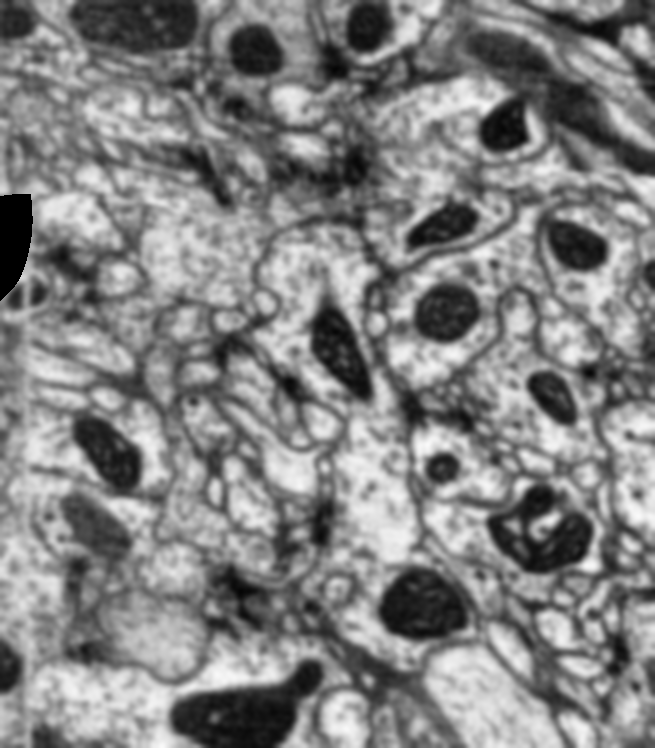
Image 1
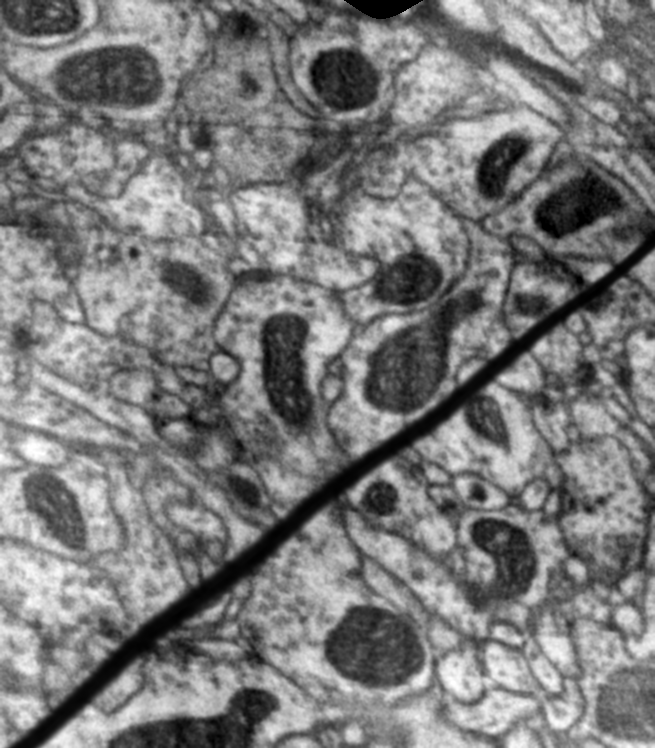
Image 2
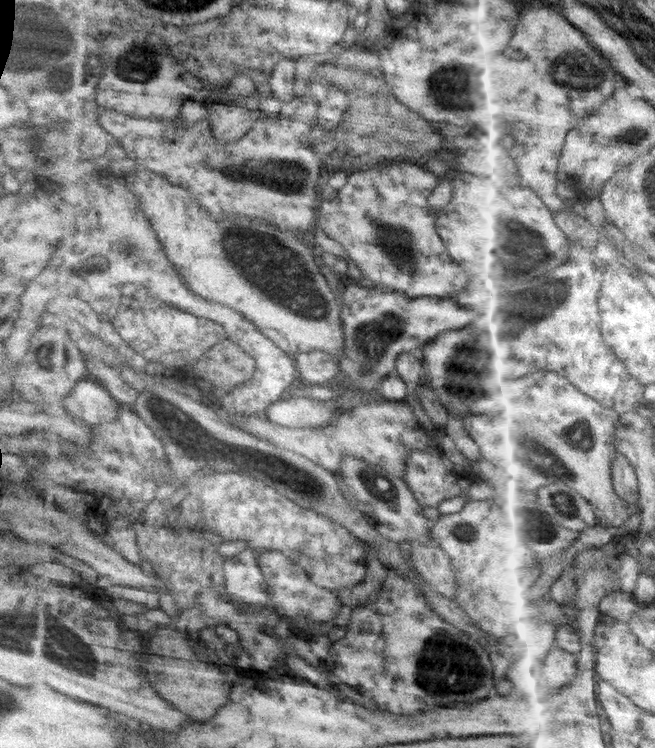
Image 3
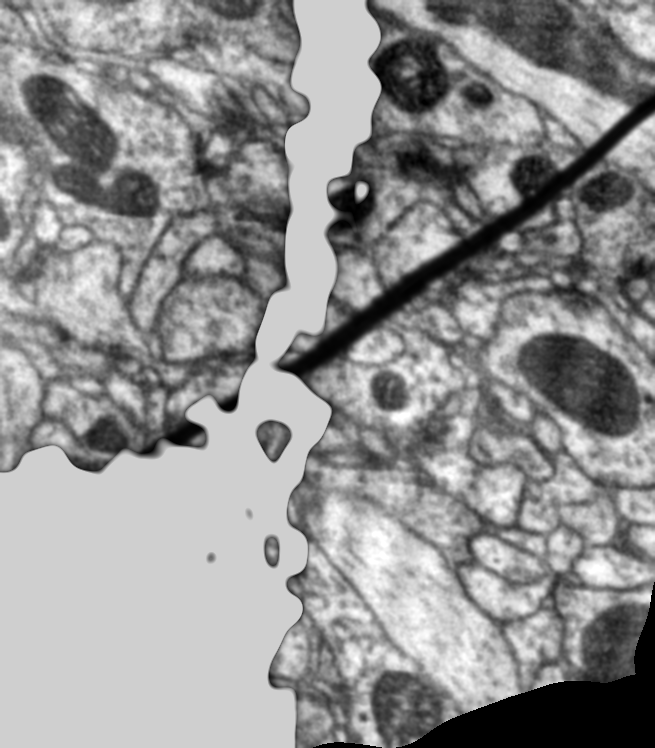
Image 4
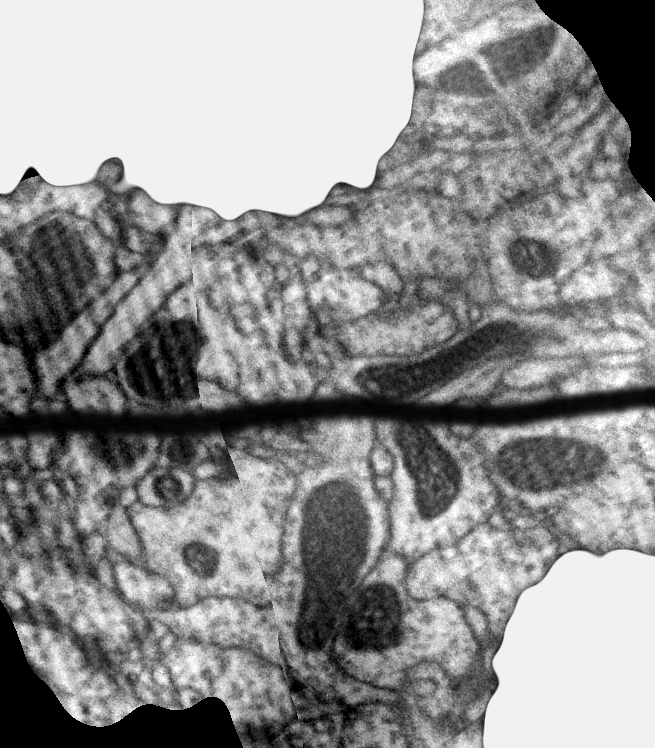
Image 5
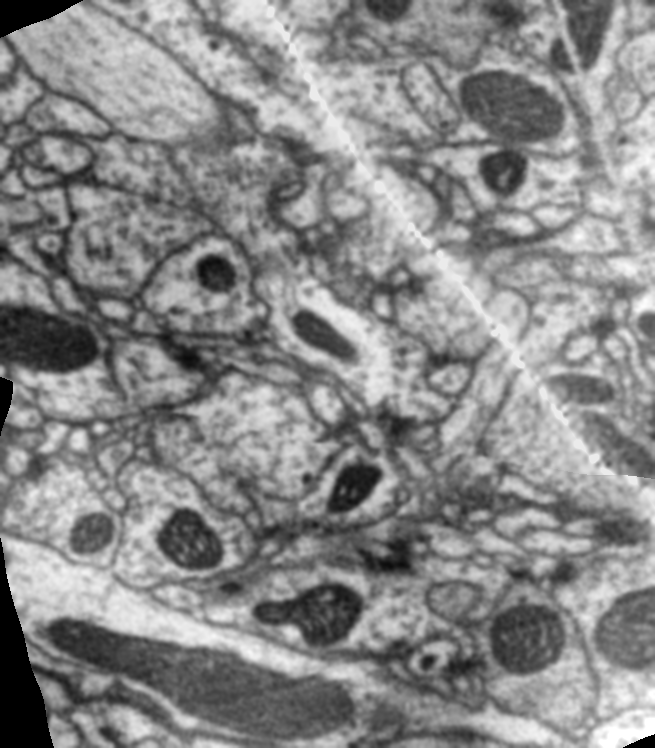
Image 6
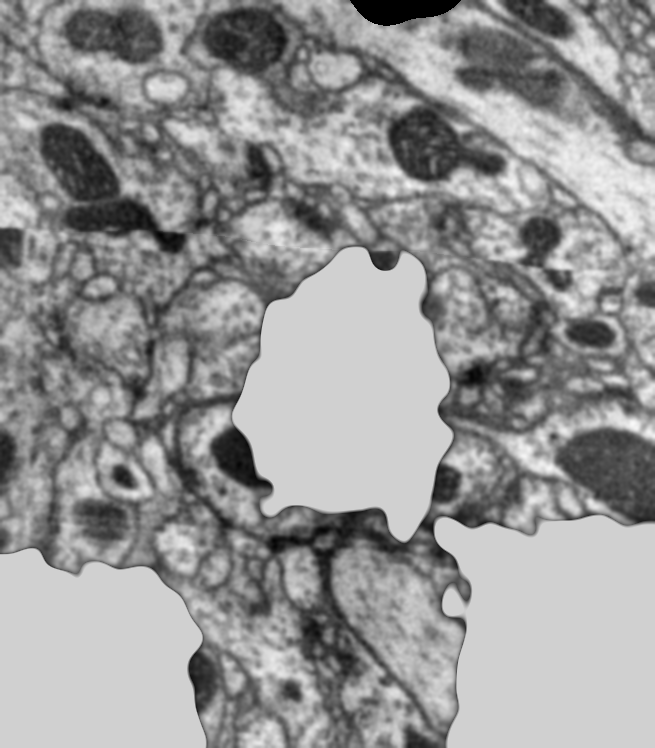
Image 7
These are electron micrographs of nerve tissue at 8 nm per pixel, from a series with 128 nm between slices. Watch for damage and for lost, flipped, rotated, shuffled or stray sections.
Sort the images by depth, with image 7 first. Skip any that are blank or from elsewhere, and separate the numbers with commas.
7, 4, 6, 1, 2, 5, 3

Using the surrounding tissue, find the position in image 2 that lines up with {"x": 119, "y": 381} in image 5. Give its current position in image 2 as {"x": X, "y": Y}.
{"x": 434, "y": 661}

